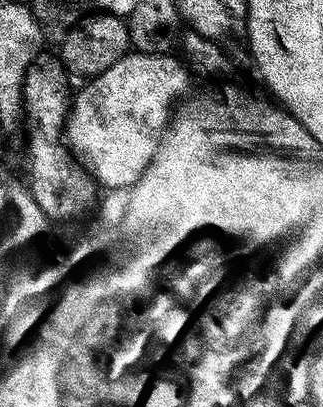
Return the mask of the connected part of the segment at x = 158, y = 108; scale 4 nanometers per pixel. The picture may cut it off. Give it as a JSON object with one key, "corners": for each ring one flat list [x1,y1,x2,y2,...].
{"corners":[[129,51,108,72,88,80,75,93,65,135,87,158,86,166,100,186,113,191,121,181,137,176,161,134,170,103,190,85,190,76,190,68,165,51]]}

